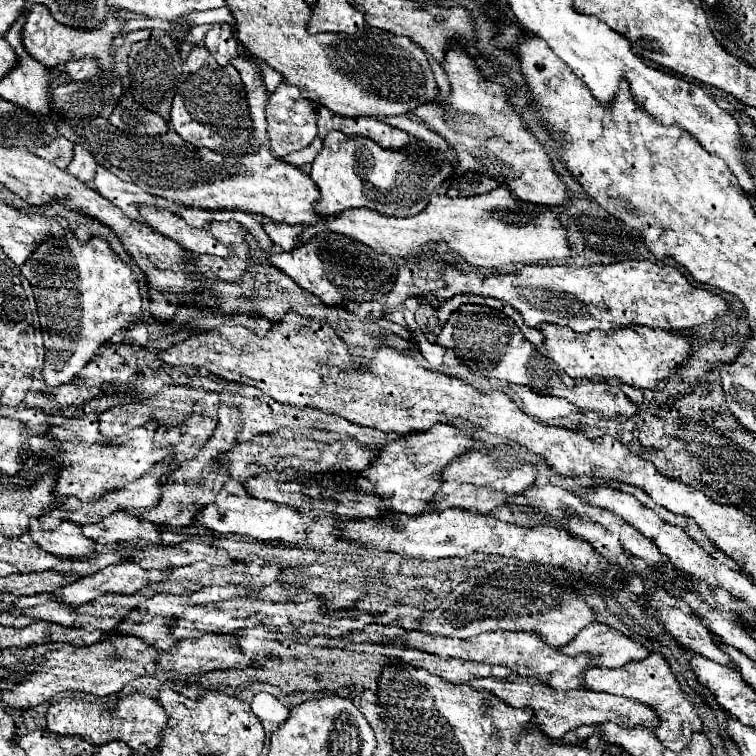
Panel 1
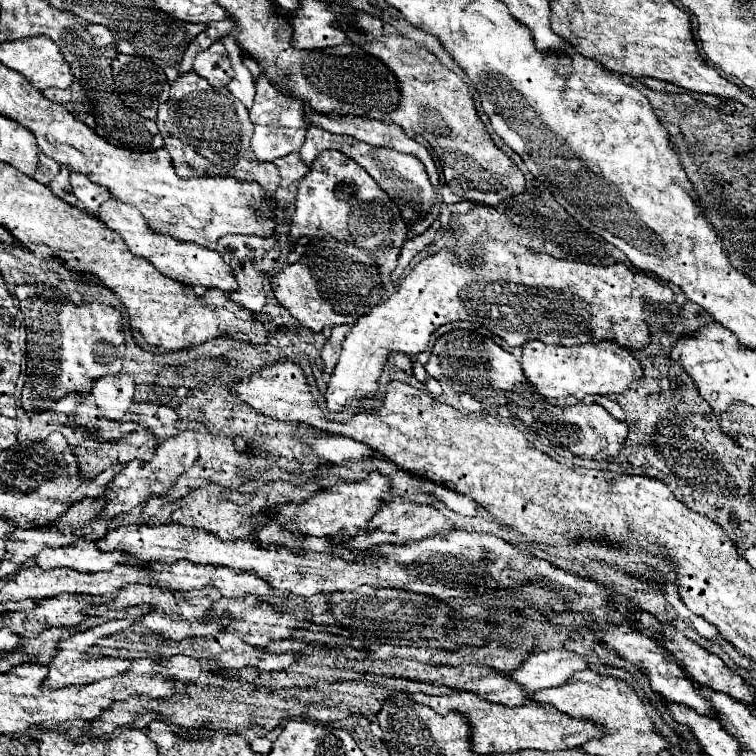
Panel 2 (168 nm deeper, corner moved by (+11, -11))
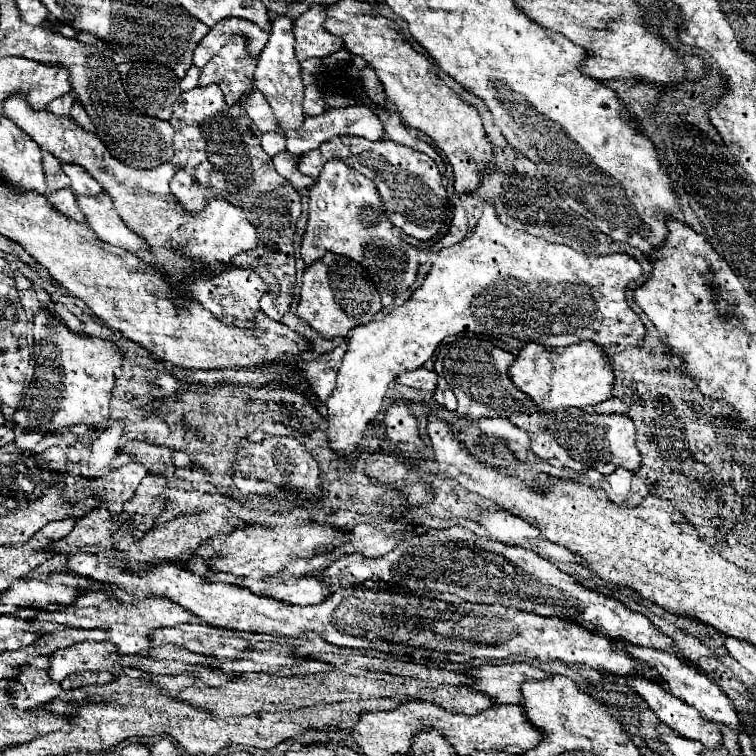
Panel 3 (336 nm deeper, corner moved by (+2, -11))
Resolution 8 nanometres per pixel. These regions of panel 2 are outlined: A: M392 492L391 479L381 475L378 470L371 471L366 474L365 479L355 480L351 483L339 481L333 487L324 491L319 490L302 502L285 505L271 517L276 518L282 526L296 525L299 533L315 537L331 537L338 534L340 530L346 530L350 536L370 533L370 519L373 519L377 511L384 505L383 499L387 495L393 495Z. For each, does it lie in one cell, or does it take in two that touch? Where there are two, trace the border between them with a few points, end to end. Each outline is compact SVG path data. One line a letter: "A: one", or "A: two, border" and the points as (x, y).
A: one

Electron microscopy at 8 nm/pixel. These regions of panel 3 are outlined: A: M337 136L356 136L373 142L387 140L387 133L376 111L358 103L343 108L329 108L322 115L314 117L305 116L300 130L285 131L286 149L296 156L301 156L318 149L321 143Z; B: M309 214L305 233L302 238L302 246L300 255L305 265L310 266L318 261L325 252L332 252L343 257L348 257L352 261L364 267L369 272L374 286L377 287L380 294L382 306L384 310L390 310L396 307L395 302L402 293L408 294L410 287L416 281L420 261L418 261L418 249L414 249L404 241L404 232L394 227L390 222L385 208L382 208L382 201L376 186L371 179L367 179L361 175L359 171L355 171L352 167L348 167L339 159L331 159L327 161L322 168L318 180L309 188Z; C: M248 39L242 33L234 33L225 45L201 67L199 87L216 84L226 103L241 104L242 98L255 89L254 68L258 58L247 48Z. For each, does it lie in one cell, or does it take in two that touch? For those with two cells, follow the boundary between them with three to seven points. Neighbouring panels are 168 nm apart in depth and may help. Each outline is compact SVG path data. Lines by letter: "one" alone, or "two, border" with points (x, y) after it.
A: one
B: one
C: one

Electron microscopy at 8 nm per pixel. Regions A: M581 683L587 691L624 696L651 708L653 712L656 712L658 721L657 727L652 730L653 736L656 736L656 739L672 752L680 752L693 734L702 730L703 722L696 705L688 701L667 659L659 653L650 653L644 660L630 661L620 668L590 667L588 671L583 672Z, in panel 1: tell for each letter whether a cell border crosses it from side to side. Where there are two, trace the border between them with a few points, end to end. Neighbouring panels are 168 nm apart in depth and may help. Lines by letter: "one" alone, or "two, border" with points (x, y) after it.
A: one

